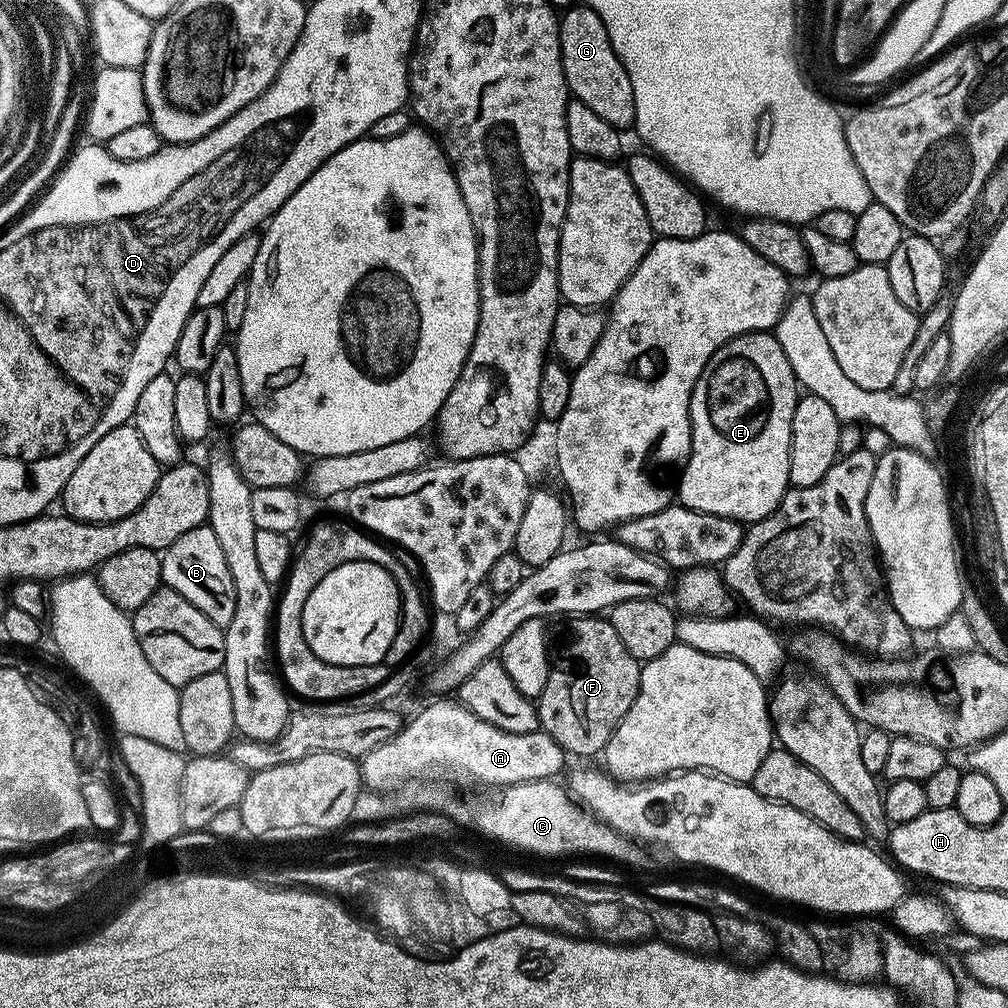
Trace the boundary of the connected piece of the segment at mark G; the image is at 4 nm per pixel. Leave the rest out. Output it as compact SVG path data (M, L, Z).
M580 2L577 8L569 7L559 21L562 70L566 74L569 93L590 106L598 118L610 122L610 126L621 130L631 129L636 122L634 86L612 48L610 34L606 34L606 26L602 26L602 18L598 18L595 8Z

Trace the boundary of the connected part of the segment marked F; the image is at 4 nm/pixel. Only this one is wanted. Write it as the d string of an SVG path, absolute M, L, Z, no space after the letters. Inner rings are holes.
M576 614L561 624L564 625L550 636L548 677L536 704L540 727L543 732L550 734L550 738L554 738L554 742L558 742L558 746L564 748L565 753L592 756L596 752L597 755L603 753L606 742L638 694L642 664L630 654L630 650L626 650L626 646L622 646L622 638L618 638L611 619L596 614Z

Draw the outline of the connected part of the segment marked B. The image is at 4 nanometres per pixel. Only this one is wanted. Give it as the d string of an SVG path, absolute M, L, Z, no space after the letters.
M201 526L182 534L182 538L163 549L160 565L160 579L167 587L182 594L182 598L186 598L190 606L198 606L198 610L202 610L202 614L206 614L206 618L210 618L210 622L214 622L219 628L228 627L234 618L236 605L234 578L230 578L230 566L226 566L226 558L214 530Z

